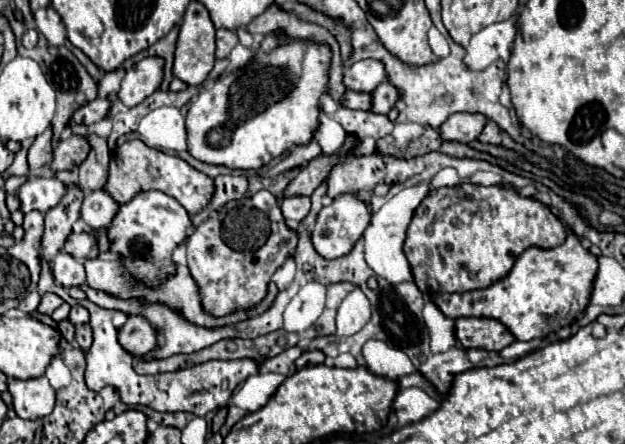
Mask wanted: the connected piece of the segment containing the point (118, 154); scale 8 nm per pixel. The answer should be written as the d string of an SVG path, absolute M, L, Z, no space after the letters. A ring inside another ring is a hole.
M130 140L118 146L118 150L112 154L110 174L104 184L104 190L118 204L132 200L142 190L162 190L168 196L176 198L188 210L188 214L196 214L204 208L204 204L208 204L212 196L212 178L198 172L196 168L192 168L188 162L184 162L178 156L170 156L160 150L154 150L146 146L142 140Z

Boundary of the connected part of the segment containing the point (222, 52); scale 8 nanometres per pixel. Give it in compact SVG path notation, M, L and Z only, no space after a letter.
M218 30L216 32L216 58L228 58L230 50L238 44L238 38L230 30Z

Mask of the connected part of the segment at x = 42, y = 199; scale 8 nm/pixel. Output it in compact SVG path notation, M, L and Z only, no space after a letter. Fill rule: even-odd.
M36 178L36 180L28 180L20 192L18 192L18 200L20 200L20 210L24 214L38 210L38 212L48 212L50 208L54 208L62 196L64 196L64 184L58 178Z

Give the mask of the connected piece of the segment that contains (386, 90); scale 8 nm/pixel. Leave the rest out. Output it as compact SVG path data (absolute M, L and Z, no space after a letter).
M382 82L374 92L372 92L372 108L370 112L374 114L388 114L390 108L398 102L398 90L390 82Z

